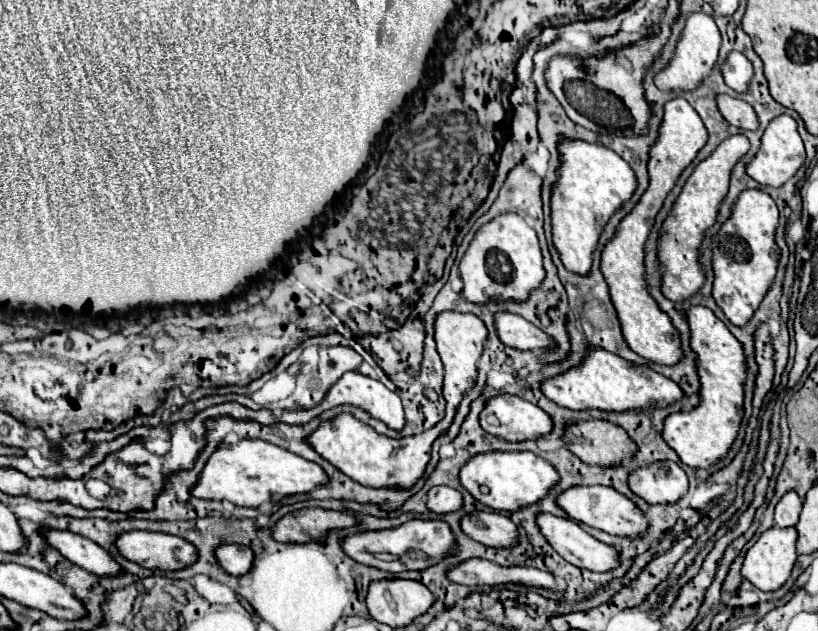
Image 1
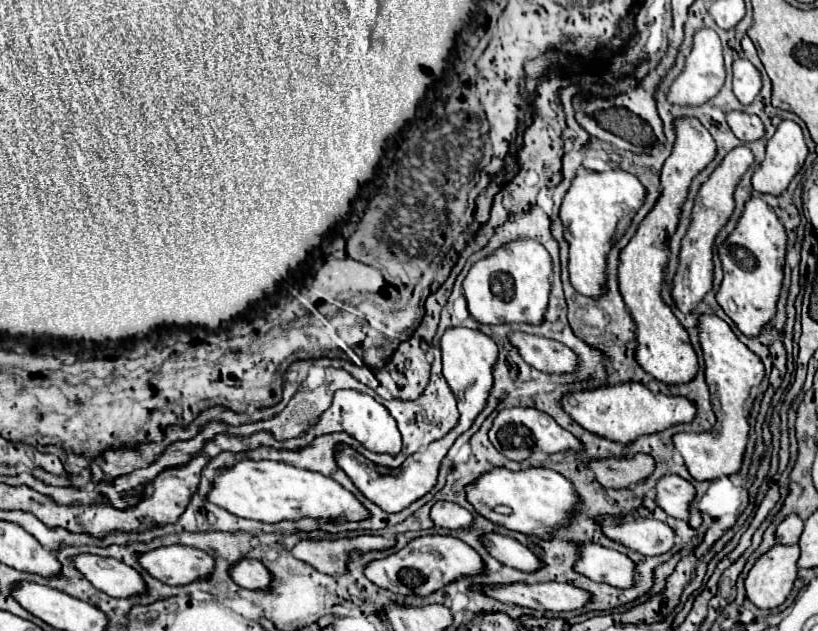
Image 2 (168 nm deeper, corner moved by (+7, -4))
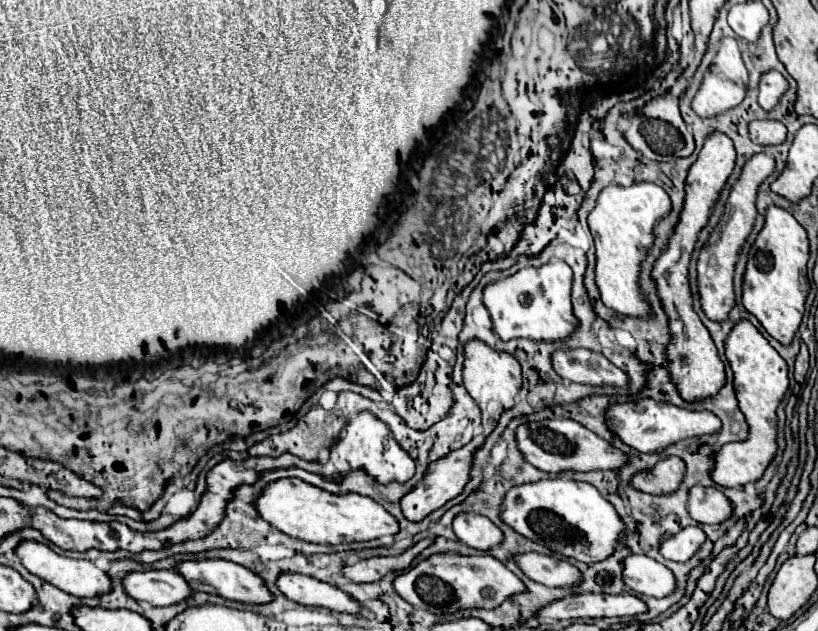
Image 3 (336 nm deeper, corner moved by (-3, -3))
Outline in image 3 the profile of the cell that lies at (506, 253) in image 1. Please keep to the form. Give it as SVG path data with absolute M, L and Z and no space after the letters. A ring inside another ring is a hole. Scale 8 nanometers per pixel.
M553 259L541 267L525 267L509 277L489 283L483 289L483 303L491 315L493 331L503 341L513 337L535 341L557 341L569 337L577 327L577 319L571 311L571 279L571 267L565 261Z

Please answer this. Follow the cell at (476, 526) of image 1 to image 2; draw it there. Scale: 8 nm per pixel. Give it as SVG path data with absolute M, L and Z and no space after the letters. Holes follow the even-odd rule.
M485 534L483 536L483 544L485 548L489 548L489 554L499 560L501 564L507 564L515 570L521 572L537 572L543 568L543 562L523 544L519 544L517 540L509 538L509 536L501 536L501 534Z

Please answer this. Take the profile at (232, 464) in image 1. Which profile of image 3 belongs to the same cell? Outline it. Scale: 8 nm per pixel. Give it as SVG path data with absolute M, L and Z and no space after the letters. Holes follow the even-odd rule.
M277 479L269 483L255 499L255 509L259 517L283 531L289 537L311 541L311 543L351 543L351 541L369 541L383 535L395 535L399 523L389 515L377 501L359 493L341 493L335 495L321 487L315 487L303 479Z

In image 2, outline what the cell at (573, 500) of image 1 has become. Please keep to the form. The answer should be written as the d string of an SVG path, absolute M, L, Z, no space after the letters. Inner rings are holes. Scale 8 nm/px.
M603 516L599 522L611 540L617 540L645 556L665 554L675 544L675 532L659 520L629 516L629 520L617 520L617 524L613 524L609 516Z

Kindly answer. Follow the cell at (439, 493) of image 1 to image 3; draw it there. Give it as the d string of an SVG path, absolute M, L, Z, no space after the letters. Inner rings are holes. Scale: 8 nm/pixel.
M459 513L453 519L453 531L463 543L479 551L491 549L503 541L501 529L477 513Z

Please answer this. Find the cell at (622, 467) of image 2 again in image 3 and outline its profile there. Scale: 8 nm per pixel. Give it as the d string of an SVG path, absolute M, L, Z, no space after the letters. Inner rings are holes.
M667 457L655 463L653 469L639 471L631 477L631 487L643 493L665 495L673 493L685 475L685 463L679 457Z

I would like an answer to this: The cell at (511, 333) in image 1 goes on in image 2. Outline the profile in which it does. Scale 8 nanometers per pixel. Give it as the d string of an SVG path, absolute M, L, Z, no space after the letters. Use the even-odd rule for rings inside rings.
M513 332L509 336L511 344L517 344L523 360L545 374L571 374L577 370L577 354L561 342L531 336L523 332Z

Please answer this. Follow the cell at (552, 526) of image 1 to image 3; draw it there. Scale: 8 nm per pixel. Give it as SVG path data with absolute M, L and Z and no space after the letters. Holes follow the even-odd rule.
M629 555L623 561L623 577L629 589L649 597L665 597L675 587L673 573L647 555Z

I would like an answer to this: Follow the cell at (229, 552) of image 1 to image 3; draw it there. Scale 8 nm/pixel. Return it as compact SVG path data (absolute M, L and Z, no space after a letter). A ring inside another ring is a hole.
M281 573L277 577L277 587L279 591L301 605L309 607L327 607L331 611L343 611L343 613L357 613L359 603L351 599L347 593L341 589L321 583L309 575L299 575L299 573Z

